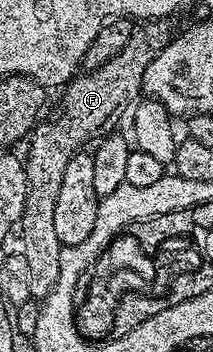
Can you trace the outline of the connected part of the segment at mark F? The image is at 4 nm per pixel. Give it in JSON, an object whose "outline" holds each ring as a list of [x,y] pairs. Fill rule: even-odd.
{"outline":[[[149,20],[142,30],[134,29],[129,42],[119,56],[107,60],[98,70],[76,75],[64,87],[61,111],[50,122],[38,121],[28,139],[29,158],[24,159],[27,176],[27,204],[19,223],[21,246],[19,253],[31,271],[31,299],[43,300],[55,288],[59,280],[59,260],[62,244],[55,232],[55,204],[59,200],[59,187],[63,185],[63,171],[67,160],[82,149],[84,142],[92,143],[98,136],[112,131],[121,117],[130,113],[131,107],[142,97],[143,76],[147,64],[165,47],[171,37],[170,23],[165,20]]]}

